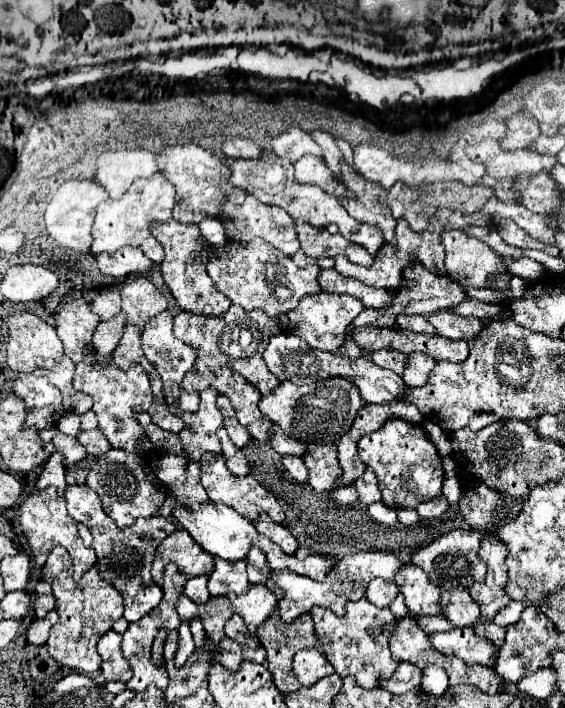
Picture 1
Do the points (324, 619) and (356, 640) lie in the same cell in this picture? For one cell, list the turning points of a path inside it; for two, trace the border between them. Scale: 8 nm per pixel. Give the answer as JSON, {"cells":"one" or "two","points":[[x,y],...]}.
{"cells":"one","points":[[333,623]]}

